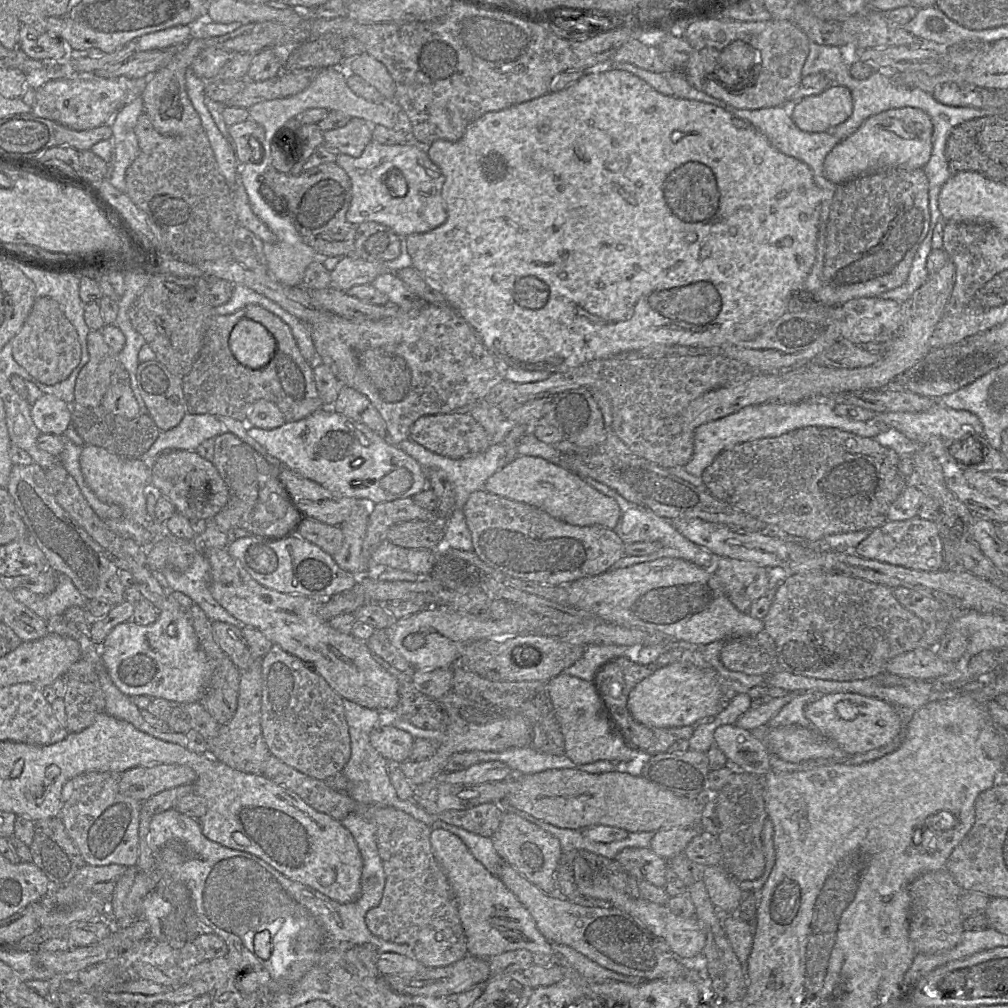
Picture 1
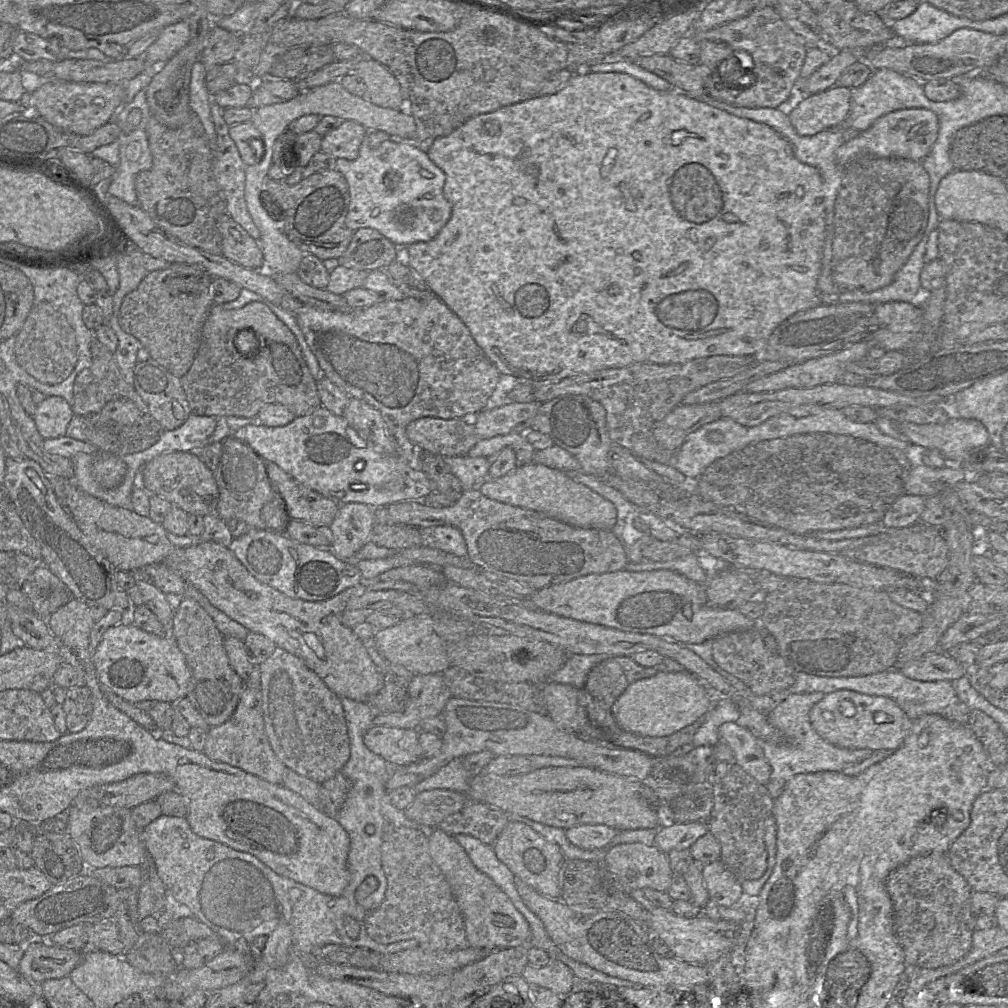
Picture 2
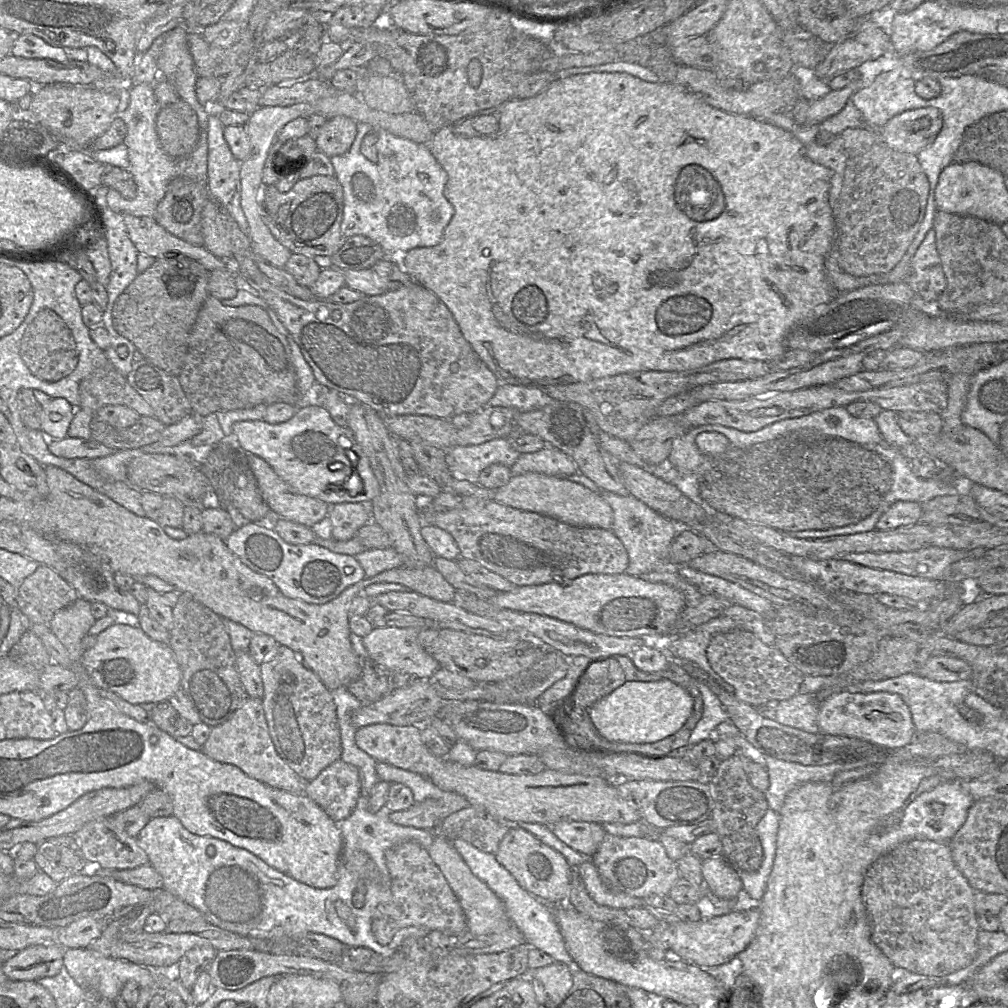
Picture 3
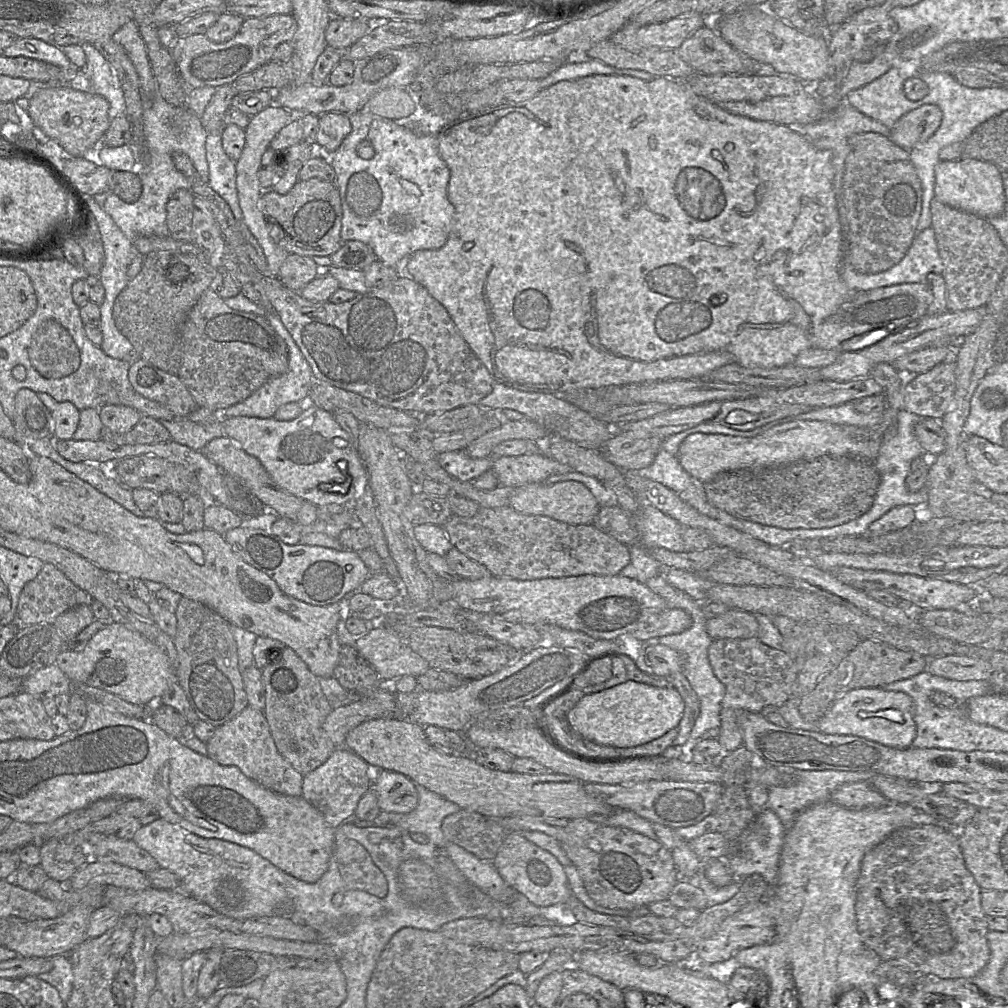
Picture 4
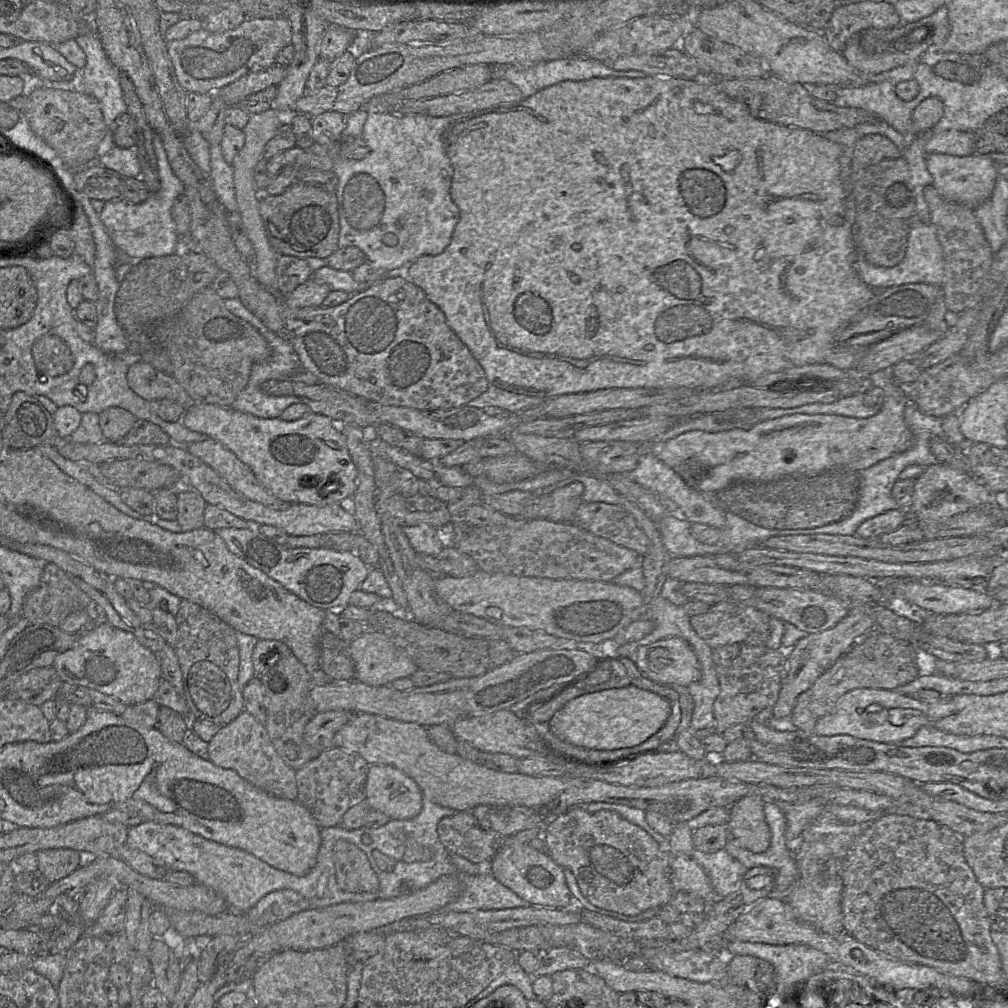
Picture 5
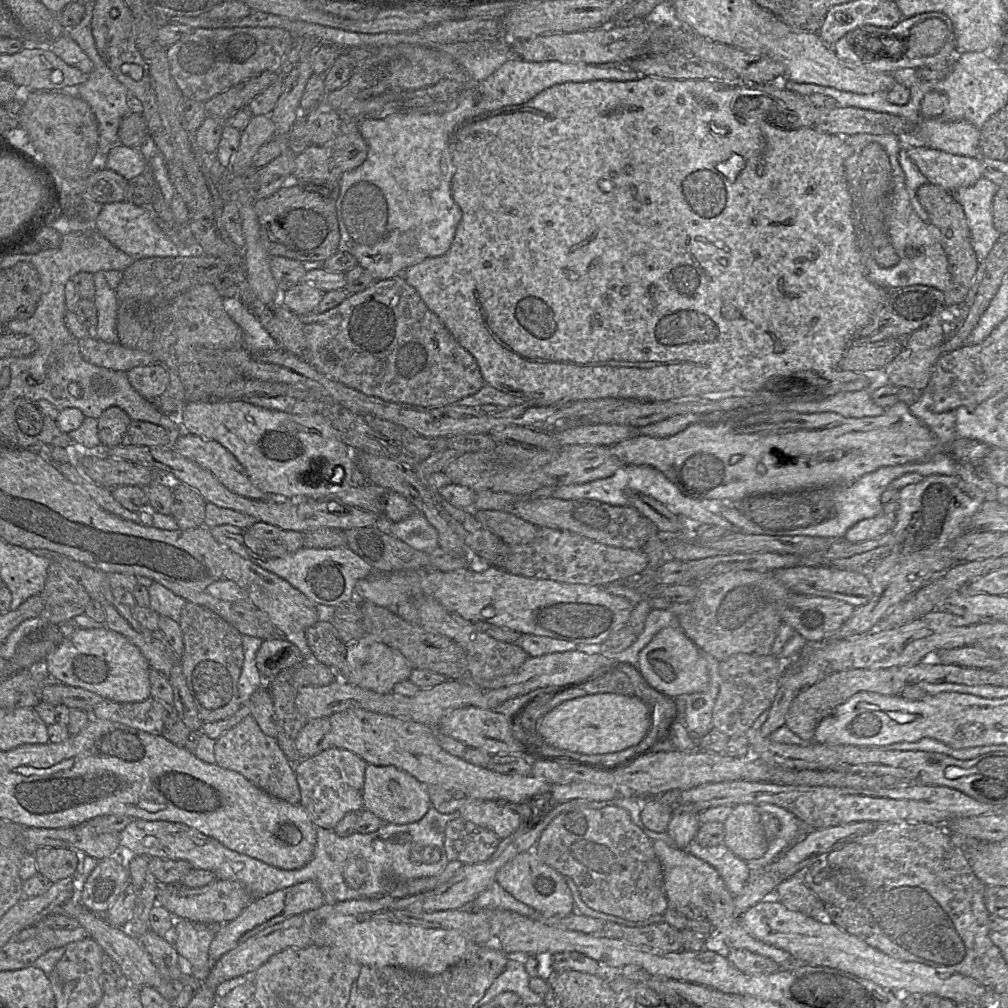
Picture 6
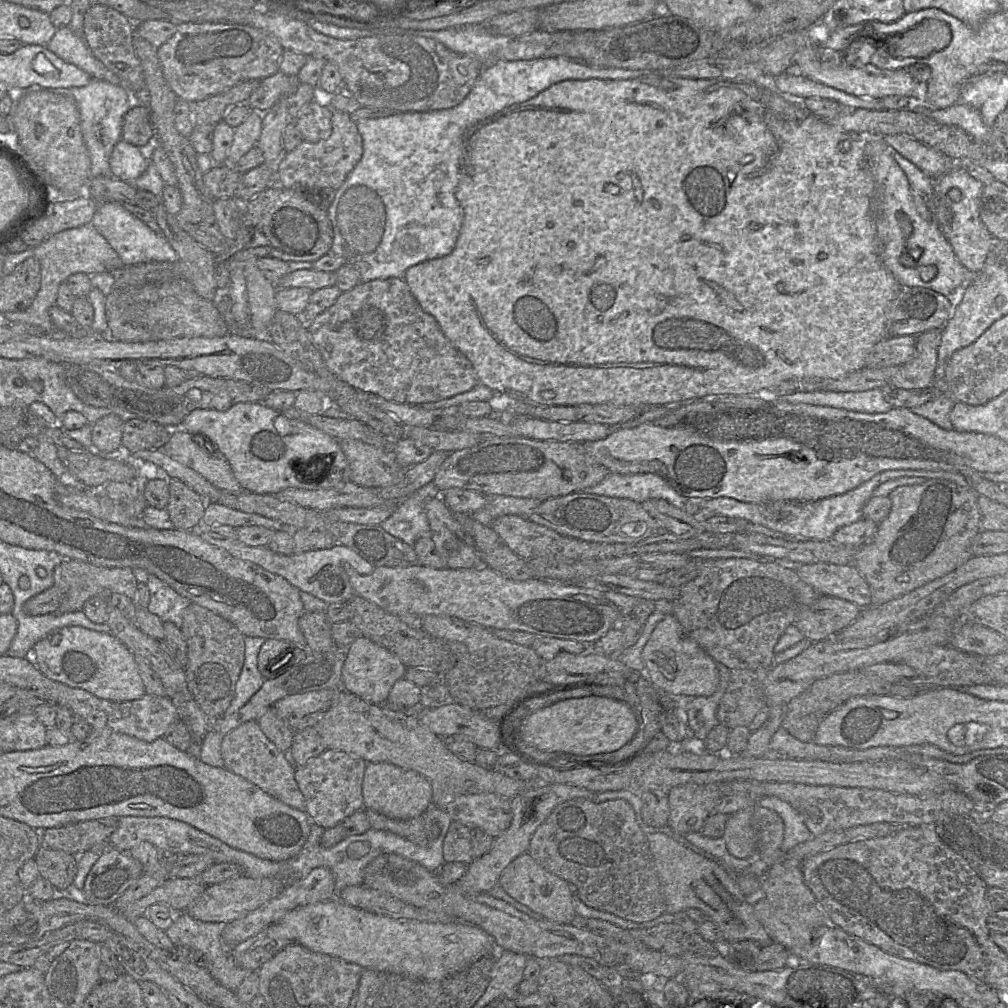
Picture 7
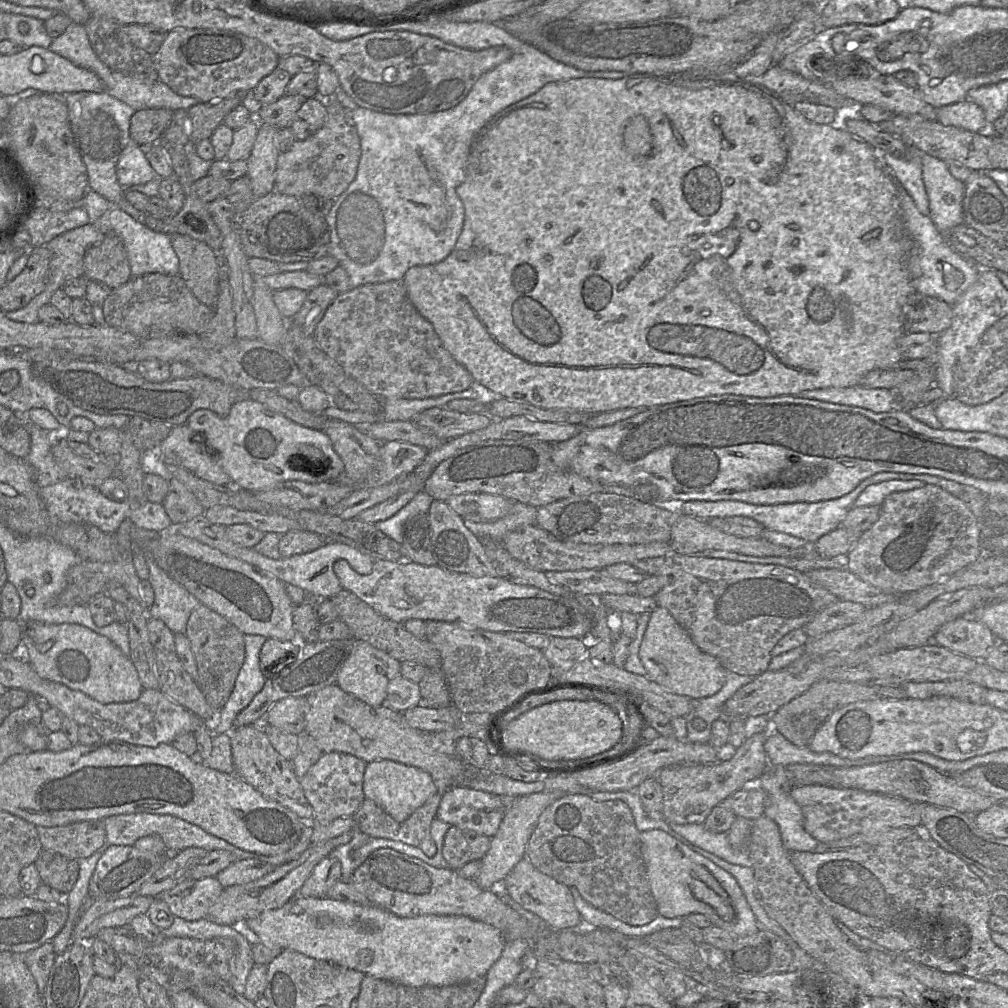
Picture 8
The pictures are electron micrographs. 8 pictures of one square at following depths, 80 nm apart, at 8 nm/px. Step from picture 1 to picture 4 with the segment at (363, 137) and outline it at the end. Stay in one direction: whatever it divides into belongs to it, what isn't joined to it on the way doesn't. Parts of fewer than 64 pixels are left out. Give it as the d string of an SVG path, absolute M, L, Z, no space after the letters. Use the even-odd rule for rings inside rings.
M328 112L320 115L316 136L317 151L324 154L334 152L351 129L350 118L346 114Z

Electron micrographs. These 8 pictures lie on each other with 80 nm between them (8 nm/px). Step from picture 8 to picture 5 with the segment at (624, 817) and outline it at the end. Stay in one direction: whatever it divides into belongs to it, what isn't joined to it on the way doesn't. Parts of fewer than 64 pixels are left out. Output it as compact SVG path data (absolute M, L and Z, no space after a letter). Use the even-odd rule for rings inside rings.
M573 807L548 823L543 830L543 840L545 852L563 869L572 871L582 894L598 908L635 916L670 902L673 895L670 853L646 831L616 812L599 810L590 813L582 807Z

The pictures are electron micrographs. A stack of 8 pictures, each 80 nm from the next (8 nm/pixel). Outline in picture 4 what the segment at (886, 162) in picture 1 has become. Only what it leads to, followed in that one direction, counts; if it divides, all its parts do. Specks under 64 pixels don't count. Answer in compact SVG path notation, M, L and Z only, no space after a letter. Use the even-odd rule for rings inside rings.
M924 104L903 115L892 128L888 138L897 146L911 150L926 142L939 128L942 111L934 104Z

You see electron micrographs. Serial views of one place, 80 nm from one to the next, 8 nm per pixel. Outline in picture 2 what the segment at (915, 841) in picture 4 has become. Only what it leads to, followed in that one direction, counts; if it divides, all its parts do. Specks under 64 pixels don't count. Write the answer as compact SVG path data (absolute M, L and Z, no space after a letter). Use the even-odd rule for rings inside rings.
M930 853L911 858L887 877L886 889L893 906L893 930L904 953L906 966L936 969L963 958L972 945L975 918L971 912L972 889L951 866L948 853Z

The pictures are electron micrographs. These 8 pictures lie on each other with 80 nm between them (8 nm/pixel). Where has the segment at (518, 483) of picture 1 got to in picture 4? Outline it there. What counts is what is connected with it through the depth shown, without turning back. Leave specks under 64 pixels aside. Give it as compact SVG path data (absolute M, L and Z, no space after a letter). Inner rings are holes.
M576 481L558 482L553 485L530 483L514 488L515 492L510 500L510 507L520 514L543 515L554 520L572 525L592 524L601 505L590 490Z

